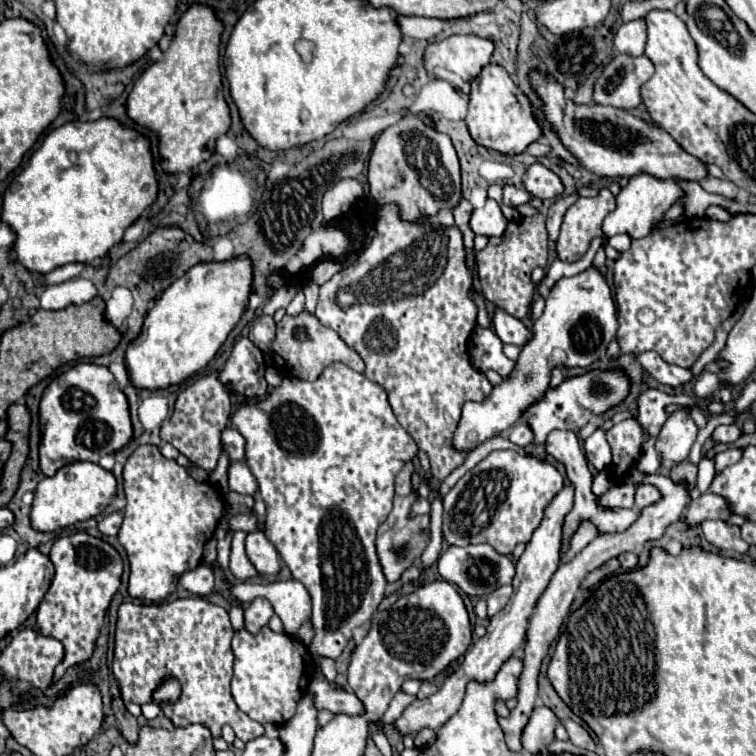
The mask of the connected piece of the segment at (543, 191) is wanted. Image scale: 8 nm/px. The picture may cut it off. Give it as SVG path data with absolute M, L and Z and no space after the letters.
M533 163L527 169L523 177L523 187L527 189L529 195L541 197L541 199L555 199L563 193L561 179L541 163Z

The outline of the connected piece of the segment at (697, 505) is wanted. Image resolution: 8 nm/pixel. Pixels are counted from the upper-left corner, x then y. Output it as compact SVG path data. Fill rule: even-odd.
M711 491L707 493L695 493L693 499L687 505L685 519L689 525L703 523L705 519L729 519L733 511L729 511L729 503L721 499L721 495L713 495Z

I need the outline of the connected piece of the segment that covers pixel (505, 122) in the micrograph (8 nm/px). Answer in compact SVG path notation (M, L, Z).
M485 65L479 75L477 93L469 93L469 97L469 113L465 121L477 145L489 147L503 155L517 155L541 139L543 131L535 119L530 100L513 83L501 65Z

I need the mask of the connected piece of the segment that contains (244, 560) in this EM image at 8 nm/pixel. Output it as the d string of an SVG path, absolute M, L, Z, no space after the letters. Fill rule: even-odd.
M235 531L231 545L229 569L237 579L251 579L257 575L257 569L253 567L253 563L249 563L249 557L245 555L245 535L245 531Z

